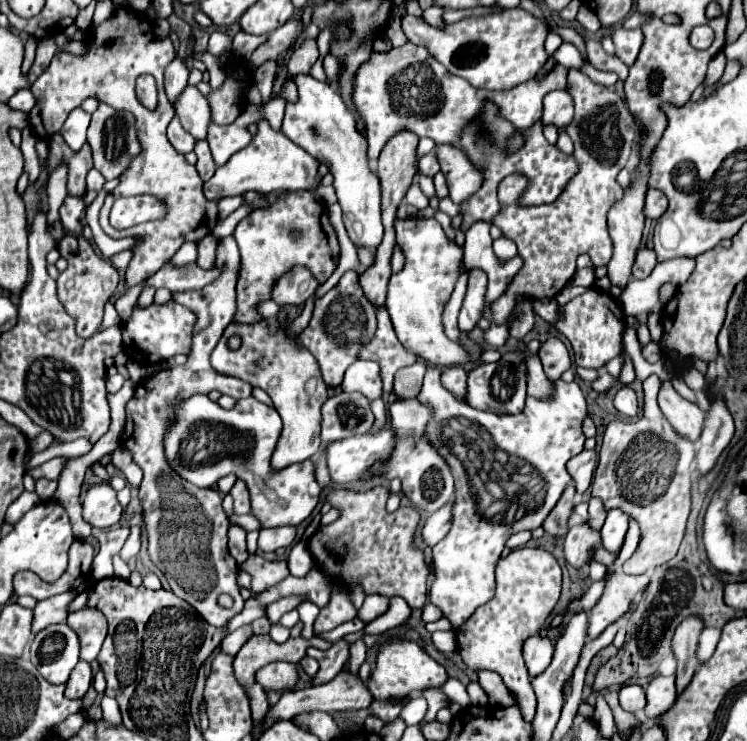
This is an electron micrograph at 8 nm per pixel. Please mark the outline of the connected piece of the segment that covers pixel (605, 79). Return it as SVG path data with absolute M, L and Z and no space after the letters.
M591 64L582 66L580 70L587 74L593 82L603 84L603 86L613 86L613 84L617 82L617 76L615 76L613 72L599 72L599 70L595 70Z

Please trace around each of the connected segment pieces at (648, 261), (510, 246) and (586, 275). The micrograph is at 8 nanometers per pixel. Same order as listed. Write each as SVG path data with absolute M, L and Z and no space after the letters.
M641 248L637 252L635 264L633 264L633 278L647 278L651 274L651 270L655 268L657 260L655 260L655 252L649 248Z
M501 236L501 238L497 238L497 240L493 242L493 250L495 250L495 254L497 254L501 260L517 256L517 246L515 246L515 242L509 240L509 238L505 238L505 236Z
M583 268L583 270L577 270L575 274L573 274L573 278L569 280L569 284L567 286L593 286L593 282L595 282L595 274L593 274L593 270L591 268Z

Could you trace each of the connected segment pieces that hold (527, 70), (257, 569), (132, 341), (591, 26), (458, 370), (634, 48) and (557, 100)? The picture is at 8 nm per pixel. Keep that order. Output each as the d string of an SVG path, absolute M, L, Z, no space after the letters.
M521 6L487 16L469 16L445 28L435 28L421 18L405 16L401 26L409 42L427 48L427 52L439 64L443 64L451 74L469 80L475 88L515 88L521 82L535 78L537 70L545 64L545 58L549 58L543 48L543 42L549 34L549 24L543 18L535 18Z
M259 554L249 556L241 568L253 576L253 584L251 584L253 592L263 592L263 590L279 584L285 578L285 574L289 572L285 558L269 562Z
M169 300L167 304L151 304L147 308L133 306L133 312L127 322L121 324L124 351L129 358L144 364L154 364L163 360L169 360L177 354L189 354L191 352L191 338L193 338L193 326L197 322L197 316L193 310L179 306L177 302Z
M582 4L579 8L576 16L580 25L589 32L597 32L601 28L601 24L596 14L590 8L587 8L585 4Z
M449 366L443 370L443 376L441 376L441 382L443 386L453 392L459 400L463 400L465 396L465 382L467 382L467 370L465 366Z
M615 28L615 30L611 32L611 38L613 38L613 44L615 44L615 56L617 56L623 64L631 66L631 64L635 62L637 54L639 54L639 50L641 50L641 38L643 38L641 30L639 30L639 28L637 28L637 30Z
M565 90L549 92L543 99L543 124L555 124L559 130L565 130L565 126L573 120L574 108L571 97Z

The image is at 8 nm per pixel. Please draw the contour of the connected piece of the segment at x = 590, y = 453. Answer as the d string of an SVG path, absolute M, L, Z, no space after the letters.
M583 450L567 462L567 472L575 480L577 494L583 494L589 488L595 466L597 466L597 452L595 450Z

